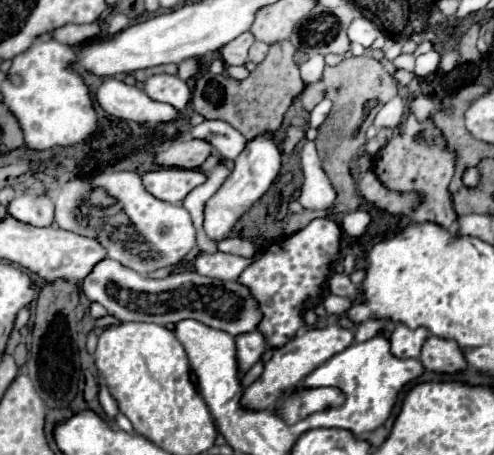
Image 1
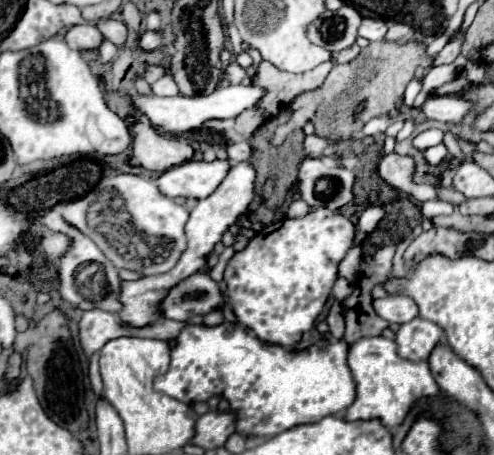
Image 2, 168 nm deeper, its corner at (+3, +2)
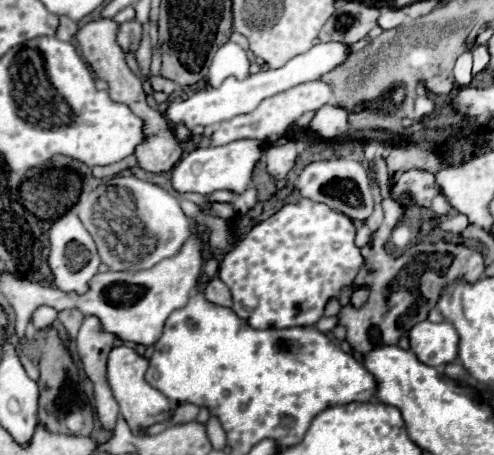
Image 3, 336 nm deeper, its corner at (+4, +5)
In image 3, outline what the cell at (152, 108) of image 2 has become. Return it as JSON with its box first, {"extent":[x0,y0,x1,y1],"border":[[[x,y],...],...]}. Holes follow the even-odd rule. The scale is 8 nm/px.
{"extent":[166,42,348,128],"border":[[[318,42],[308,52],[300,54],[300,56],[294,56],[292,60],[288,60],[288,64],[284,64],[280,68],[260,70],[256,74],[250,74],[244,80],[228,78],[220,88],[198,90],[198,92],[190,94],[184,100],[170,100],[166,118],[172,124],[184,122],[188,128],[194,128],[198,124],[200,126],[210,126],[210,124],[218,124],[218,122],[224,122],[224,120],[232,120],[238,114],[252,112],[256,108],[256,104],[260,104],[266,98],[272,98],[272,96],[276,96],[276,94],[292,88],[292,86],[314,82],[314,80],[322,78],[332,68],[340,66],[346,60],[346,56],[348,56],[348,44],[340,44],[340,42]]]}

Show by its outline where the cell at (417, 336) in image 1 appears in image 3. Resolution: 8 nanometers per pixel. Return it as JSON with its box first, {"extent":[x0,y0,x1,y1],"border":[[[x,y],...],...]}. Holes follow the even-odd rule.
{"extent":[410,320,458,366],"border":[[[424,320],[410,330],[410,348],[420,362],[428,366],[444,366],[458,358],[456,328],[446,320],[434,324]]]}

